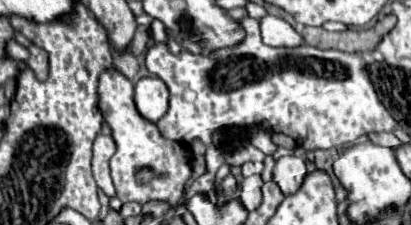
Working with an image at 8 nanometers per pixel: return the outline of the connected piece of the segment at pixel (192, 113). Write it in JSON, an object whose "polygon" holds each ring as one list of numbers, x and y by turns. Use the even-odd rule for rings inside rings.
{"polygon":[[254,18,238,20,244,30,244,42,240,46,228,46,228,50,216,50,216,54,172,54,168,44,158,42,146,50,146,68,150,74,158,76,170,92,168,112,156,122,160,134,168,140,188,144,194,138,200,138,210,146,212,132,226,126,256,126,266,132,282,132,296,140,300,148,310,150,328,150,350,144,360,136,370,132,392,132,394,118,378,100,374,86,366,72,366,62,356,54,346,54,340,50,320,50,308,44,296,48,272,48,266,46,260,38,260,28]]}

